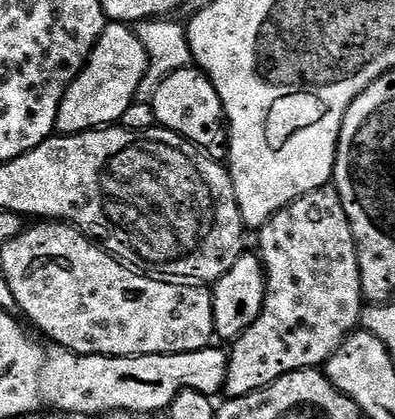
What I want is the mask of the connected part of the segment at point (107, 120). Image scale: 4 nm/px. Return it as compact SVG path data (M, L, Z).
M107 22L81 73L74 76L60 101L54 122L57 134L79 135L117 124L128 105L136 102L136 89L140 89L145 72L146 55L142 52L137 30L125 23Z

